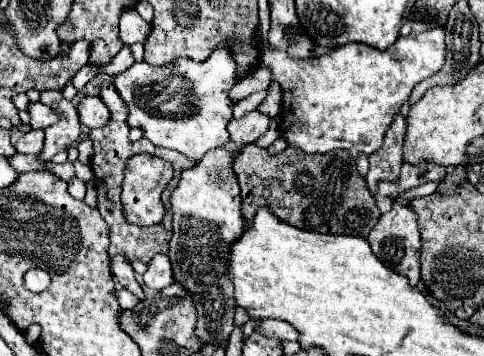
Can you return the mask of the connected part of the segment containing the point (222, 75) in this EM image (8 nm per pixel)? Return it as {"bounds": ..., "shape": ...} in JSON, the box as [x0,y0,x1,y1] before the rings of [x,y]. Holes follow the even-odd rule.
{"bounds":[117,38,239,162],"shape":[[[237,38],[221,44],[211,52],[205,62],[195,62],[189,58],[169,62],[163,66],[151,66],[147,62],[135,62],[131,68],[117,76],[117,92],[129,106],[129,126],[137,126],[145,132],[155,146],[171,148],[187,158],[199,162],[209,150],[227,144],[229,132],[227,124],[233,118],[235,102],[229,98],[229,90],[239,82],[237,62],[231,46]],[[173,94],[183,94],[191,106],[189,116],[165,116],[157,112],[157,106],[171,100]],[[167,96],[167,98],[163,98]]]}

